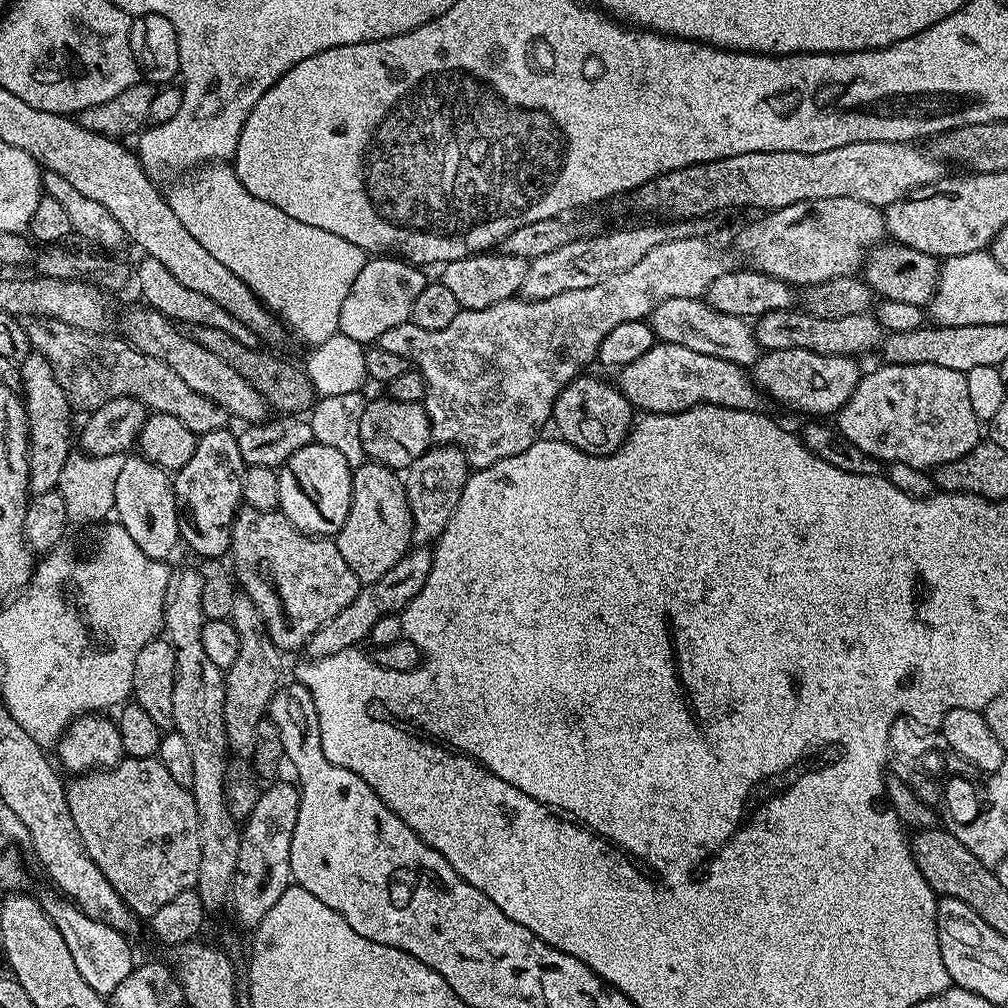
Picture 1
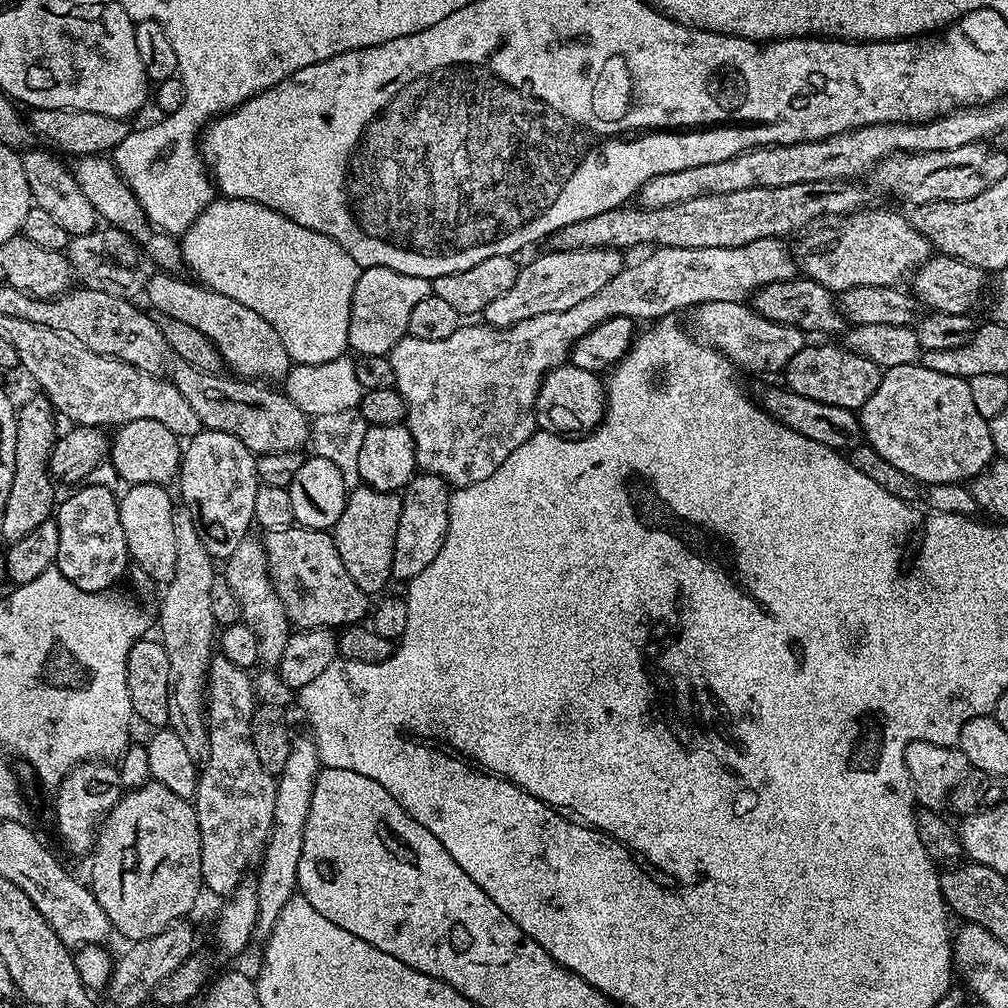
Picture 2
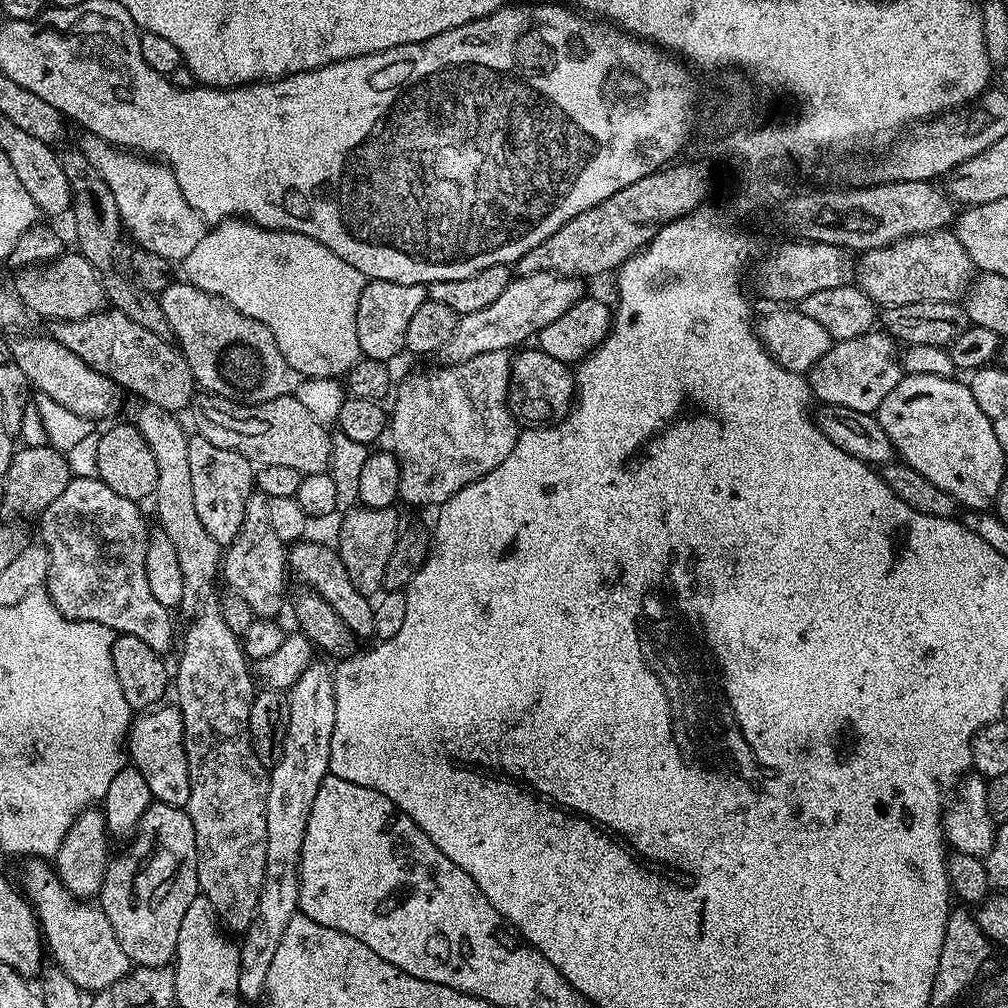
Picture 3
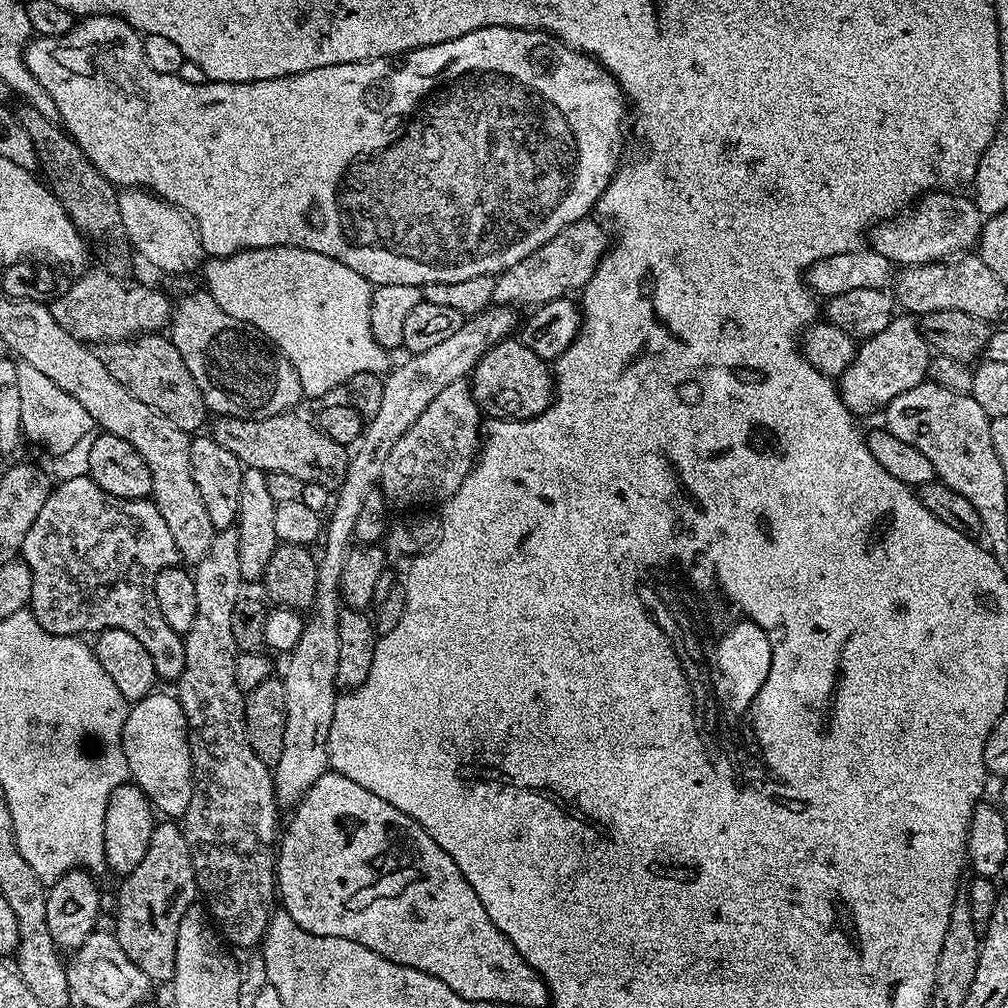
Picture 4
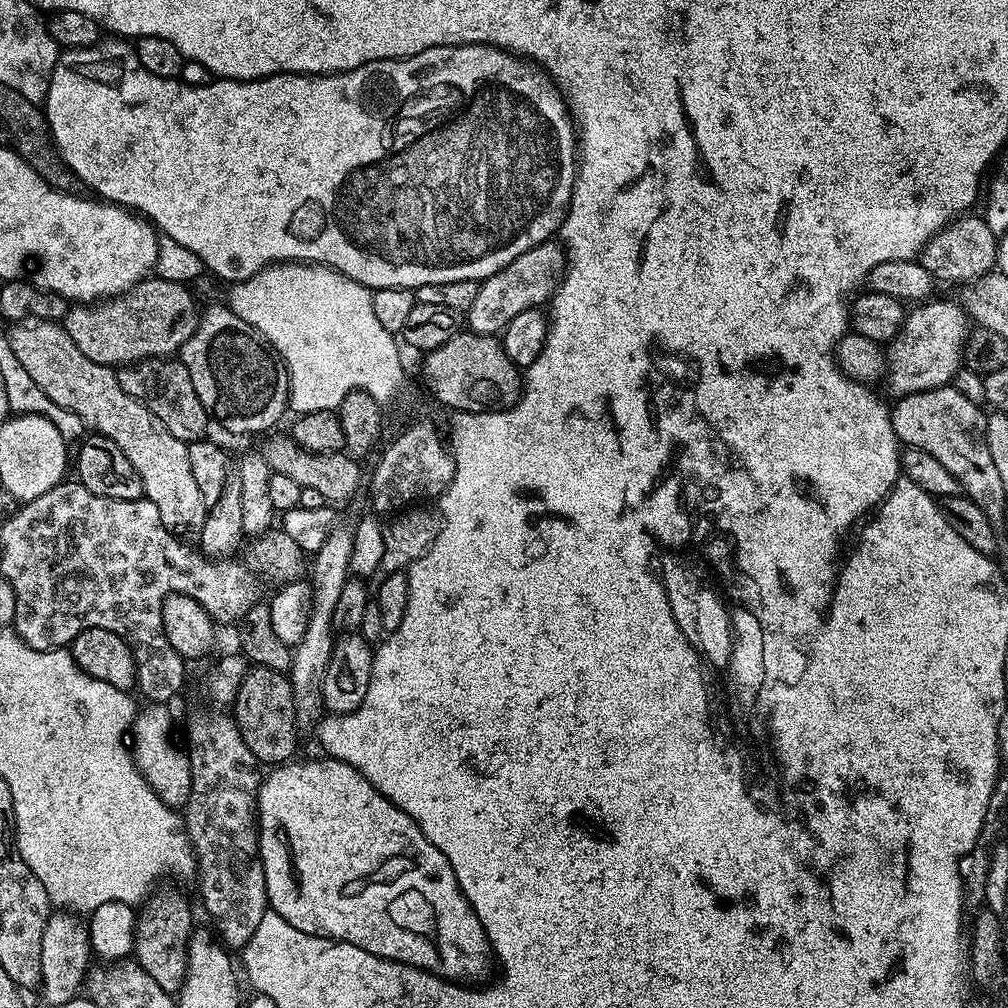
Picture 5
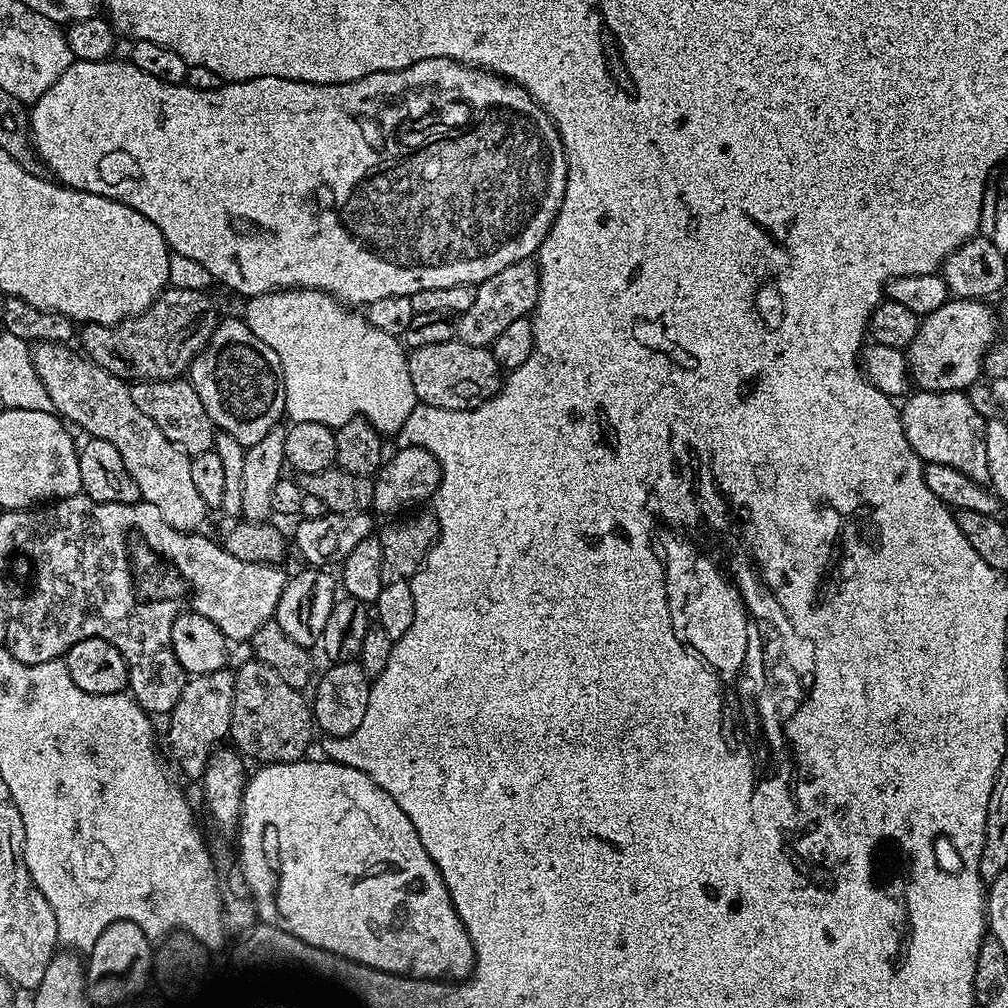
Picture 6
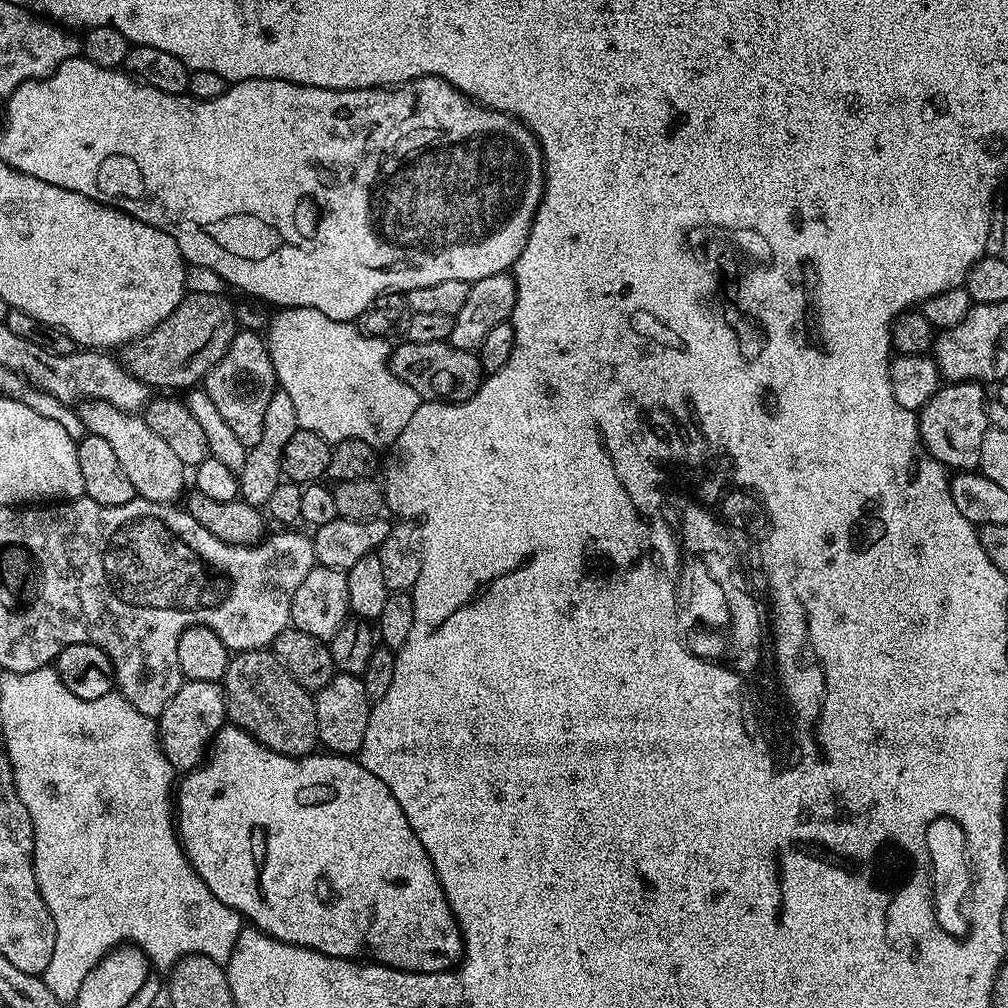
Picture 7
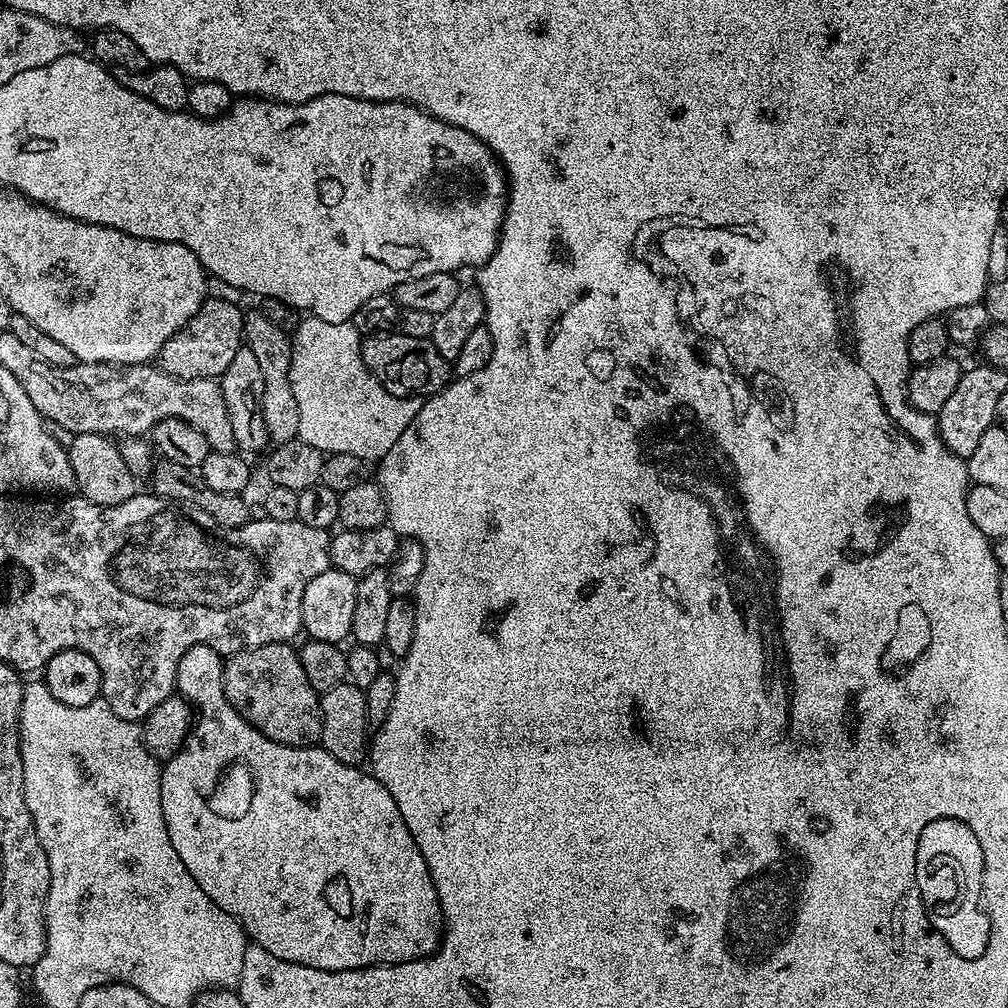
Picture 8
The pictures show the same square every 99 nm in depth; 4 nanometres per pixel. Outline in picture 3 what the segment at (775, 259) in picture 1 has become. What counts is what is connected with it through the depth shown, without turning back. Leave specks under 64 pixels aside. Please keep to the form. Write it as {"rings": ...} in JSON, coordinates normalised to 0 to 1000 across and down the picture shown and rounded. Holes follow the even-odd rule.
{"rings":[[[934,228],[917,234],[901,234],[878,246],[862,247],[848,263],[848,277],[870,304],[890,306],[903,304],[903,300],[948,300],[966,277],[966,263],[947,229]]]}

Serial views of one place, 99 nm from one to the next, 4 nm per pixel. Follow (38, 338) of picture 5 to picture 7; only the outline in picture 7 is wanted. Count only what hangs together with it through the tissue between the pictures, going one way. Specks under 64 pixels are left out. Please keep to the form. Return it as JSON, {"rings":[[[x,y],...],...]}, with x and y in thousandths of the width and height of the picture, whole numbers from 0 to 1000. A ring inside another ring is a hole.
{"rings":[[[88,397],[77,405],[79,417],[83,420],[84,430],[88,433],[105,435],[106,440],[117,450],[117,459],[125,466],[129,478],[133,478],[133,486],[140,496],[169,500],[184,491],[183,468],[185,462],[177,458],[177,450],[169,446],[169,441],[161,438],[153,427],[144,419],[142,412],[122,409],[117,403],[109,403],[104,397]]]}

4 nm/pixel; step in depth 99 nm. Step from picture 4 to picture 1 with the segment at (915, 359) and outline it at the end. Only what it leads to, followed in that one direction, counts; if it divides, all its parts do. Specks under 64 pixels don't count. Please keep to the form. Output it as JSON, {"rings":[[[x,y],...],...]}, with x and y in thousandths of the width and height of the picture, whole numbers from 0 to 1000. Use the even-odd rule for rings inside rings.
{"rings":[[[785,345],[759,348],[745,362],[744,372],[750,384],[766,397],[768,395],[784,405],[795,405],[806,415],[821,415],[821,412],[832,410],[843,391],[847,391],[855,372],[855,365],[849,361],[850,358],[843,353],[820,353],[808,351],[808,347]]]}

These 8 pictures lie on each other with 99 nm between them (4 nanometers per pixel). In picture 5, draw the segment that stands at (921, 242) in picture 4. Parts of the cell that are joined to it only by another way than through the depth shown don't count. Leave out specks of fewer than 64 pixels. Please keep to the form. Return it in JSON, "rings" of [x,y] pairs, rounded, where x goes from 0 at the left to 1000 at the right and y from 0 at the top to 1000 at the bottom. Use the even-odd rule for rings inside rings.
{"rings":[[[953,212],[927,231],[911,251],[912,262],[930,279],[941,278],[947,284],[963,282],[988,266],[990,234],[982,228],[975,213]]]}

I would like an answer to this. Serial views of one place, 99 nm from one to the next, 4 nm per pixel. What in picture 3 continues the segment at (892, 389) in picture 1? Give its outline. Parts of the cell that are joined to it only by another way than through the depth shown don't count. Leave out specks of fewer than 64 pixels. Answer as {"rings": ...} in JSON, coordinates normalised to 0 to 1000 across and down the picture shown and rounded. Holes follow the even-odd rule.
{"rings":[[[927,371],[894,372],[891,383],[887,383],[887,387],[875,395],[867,412],[875,427],[879,427],[896,459],[911,466],[915,474],[923,474],[927,482],[938,486],[938,490],[948,495],[949,501],[960,506],[980,506],[987,501],[998,474],[998,454],[994,450],[994,442],[990,442],[990,431],[986,431],[985,418],[978,415],[974,407],[970,407],[970,399],[966,399],[966,391],[962,391],[959,380],[951,381],[950,378],[943,373],[931,375]]]}

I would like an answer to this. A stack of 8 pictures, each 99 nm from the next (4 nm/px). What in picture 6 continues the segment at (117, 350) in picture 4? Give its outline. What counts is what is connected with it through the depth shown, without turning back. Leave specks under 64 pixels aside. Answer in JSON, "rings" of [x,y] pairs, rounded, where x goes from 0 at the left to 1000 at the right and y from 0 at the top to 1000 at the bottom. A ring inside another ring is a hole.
{"rings":[[[189,376],[137,377],[129,384],[129,395],[133,395],[133,403],[137,403],[137,407],[153,418],[161,431],[188,453],[211,447],[216,426],[208,411],[204,411],[204,403],[200,403],[200,395],[196,395],[196,387],[192,387]]]}

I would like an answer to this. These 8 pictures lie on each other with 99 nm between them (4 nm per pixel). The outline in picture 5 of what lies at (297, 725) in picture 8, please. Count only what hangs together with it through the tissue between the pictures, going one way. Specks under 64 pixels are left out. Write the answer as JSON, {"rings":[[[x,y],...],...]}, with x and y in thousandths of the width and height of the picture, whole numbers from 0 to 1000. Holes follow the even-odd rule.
{"rings":[[[256,662],[247,665],[242,671],[242,676],[238,678],[238,684],[232,695],[232,709],[236,724],[240,728],[240,736],[244,736],[244,740],[248,740],[248,748],[252,748],[252,752],[259,759],[277,760],[287,757],[293,751],[290,749],[294,746],[296,711],[294,709],[292,685],[289,684],[289,677],[283,668]]]}

